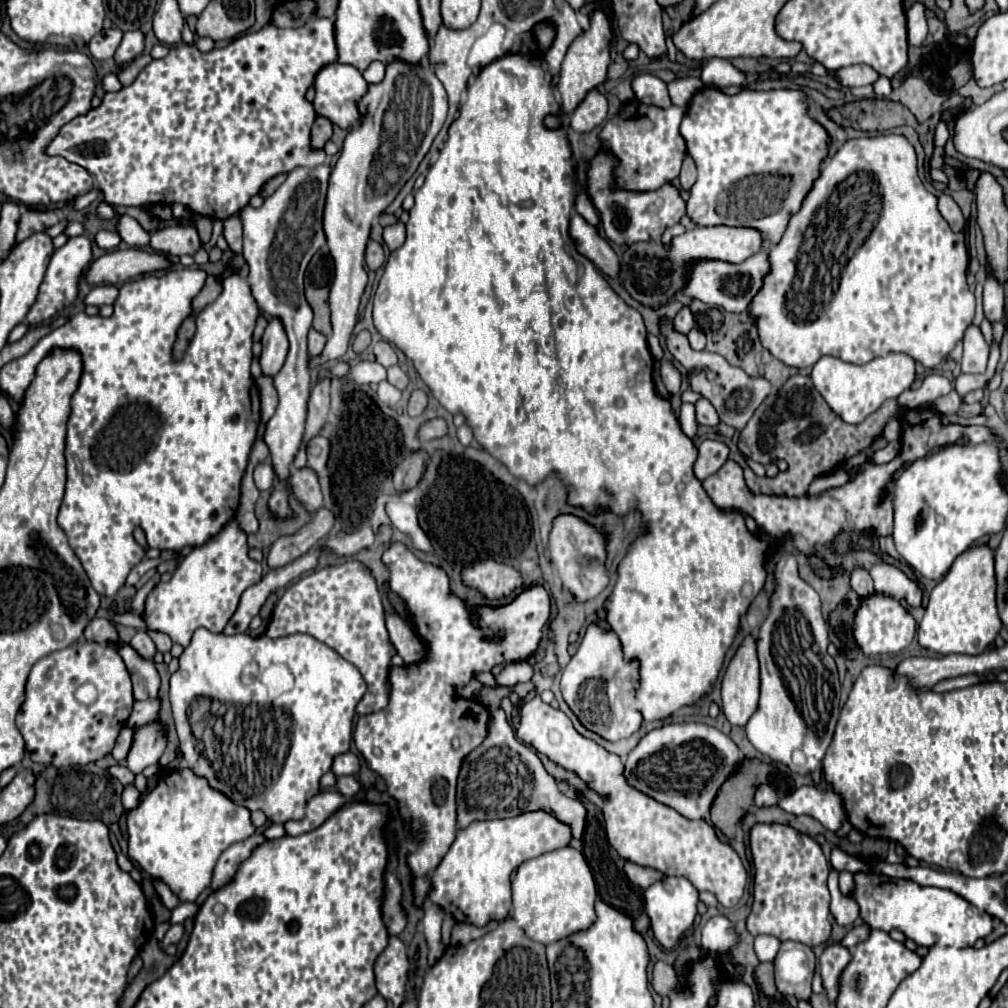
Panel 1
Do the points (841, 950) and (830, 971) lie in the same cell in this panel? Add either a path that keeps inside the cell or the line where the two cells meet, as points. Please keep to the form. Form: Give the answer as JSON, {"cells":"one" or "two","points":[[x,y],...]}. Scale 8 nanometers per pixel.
{"cells":"one","points":[[840,961],[832,972]]}

